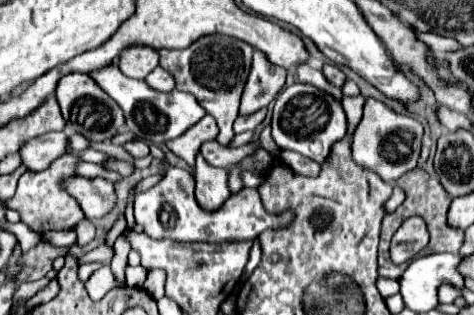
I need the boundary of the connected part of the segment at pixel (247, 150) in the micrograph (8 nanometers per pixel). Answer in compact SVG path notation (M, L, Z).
M206 142L206 144L202 144L200 154L204 156L204 160L210 166L218 166L218 168L228 170L228 186L230 186L230 192L236 194L244 188L244 182L242 182L244 170L240 168L240 164L242 164L242 160L254 156L258 148L260 146L256 142L238 146L238 148L228 148L228 146L222 146L218 142Z

